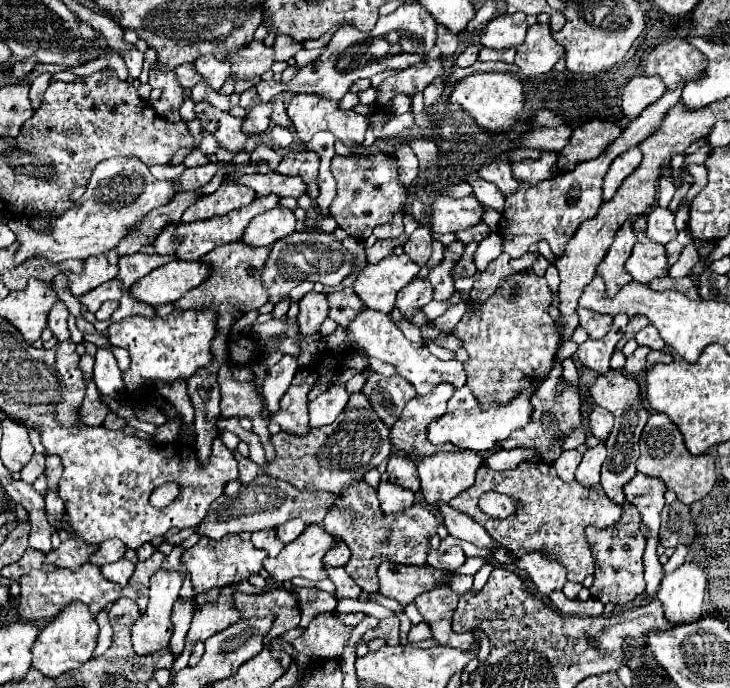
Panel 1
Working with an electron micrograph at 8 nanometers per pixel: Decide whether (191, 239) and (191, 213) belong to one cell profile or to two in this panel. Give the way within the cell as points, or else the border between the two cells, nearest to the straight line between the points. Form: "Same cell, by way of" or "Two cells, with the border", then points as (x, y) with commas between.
Two cells, with the border (181, 223), (190, 223), (196, 220), (207, 220), (216, 216), (228, 215), (228, 212), (232, 210), (249, 206), (257, 197)

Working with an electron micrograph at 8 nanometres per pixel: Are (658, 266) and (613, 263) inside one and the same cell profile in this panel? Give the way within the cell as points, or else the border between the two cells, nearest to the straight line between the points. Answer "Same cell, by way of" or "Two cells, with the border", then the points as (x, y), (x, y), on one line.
Two cells, with the border (626, 264), (626, 260), (631, 256), (632, 248), (637, 240), (633, 223)

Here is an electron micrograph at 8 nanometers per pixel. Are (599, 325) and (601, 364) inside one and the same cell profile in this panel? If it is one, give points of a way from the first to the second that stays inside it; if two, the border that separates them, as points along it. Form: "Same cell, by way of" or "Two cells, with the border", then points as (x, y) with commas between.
Two cells, with the border (589, 339), (604, 338), (604, 336), (606, 336), (606, 334), (610, 331), (613, 322), (613, 317)

